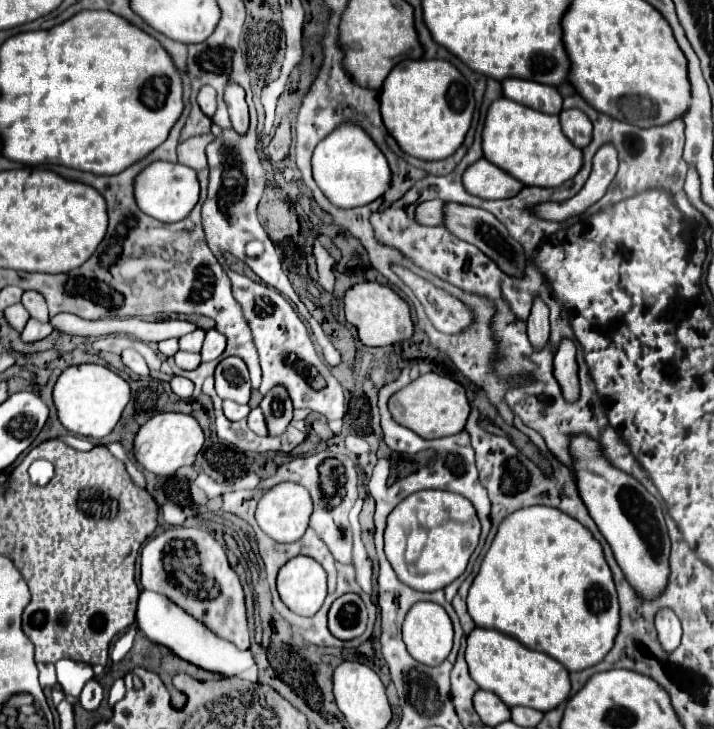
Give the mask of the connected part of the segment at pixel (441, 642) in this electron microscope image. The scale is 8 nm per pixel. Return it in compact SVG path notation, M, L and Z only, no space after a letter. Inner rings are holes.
M436 602L414 604L406 614L402 634L408 652L426 666L442 664L452 650L454 628L446 610Z

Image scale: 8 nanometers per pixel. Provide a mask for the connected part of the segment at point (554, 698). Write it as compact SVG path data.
M474 628L468 636L466 662L472 680L482 690L492 690L494 694L498 694L508 708L528 706L540 712L548 712L560 706L570 694L568 670L558 660L546 656L544 652L528 650L518 640L498 630Z

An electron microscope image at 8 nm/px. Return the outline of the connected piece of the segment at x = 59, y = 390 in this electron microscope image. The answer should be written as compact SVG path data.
M78 364L66 368L54 386L54 404L64 428L78 436L104 438L118 424L122 410L130 402L130 386L108 366Z

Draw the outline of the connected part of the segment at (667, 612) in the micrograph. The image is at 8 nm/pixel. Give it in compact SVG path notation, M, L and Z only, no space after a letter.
M660 608L656 612L656 630L666 652L671 653L676 648L676 644L680 644L682 636L680 620L670 608Z

